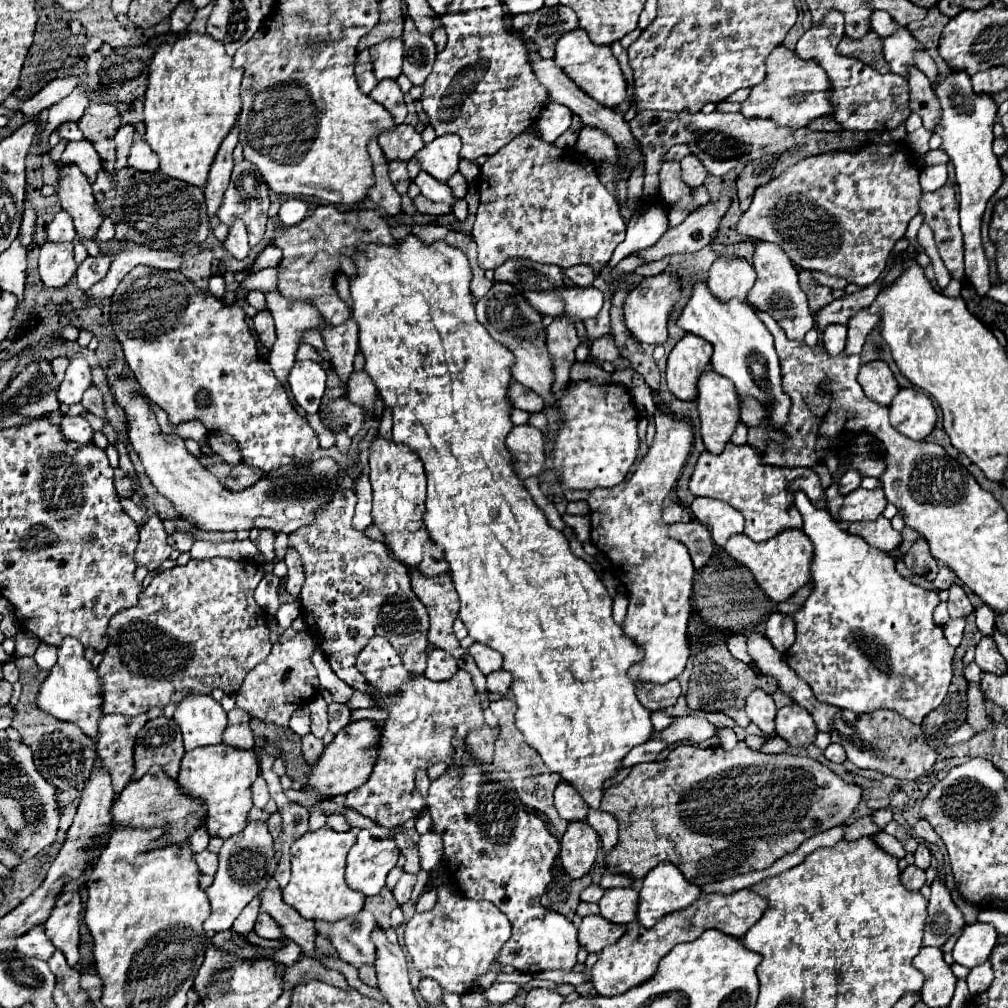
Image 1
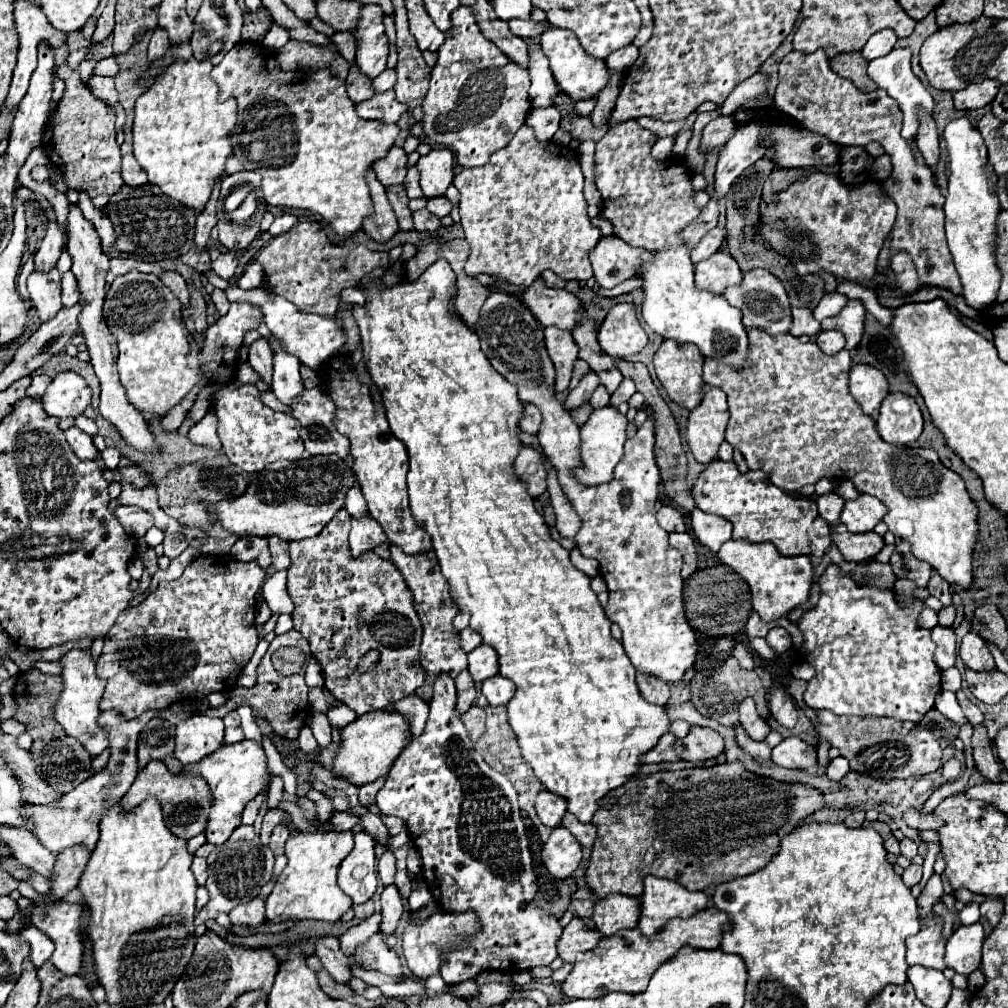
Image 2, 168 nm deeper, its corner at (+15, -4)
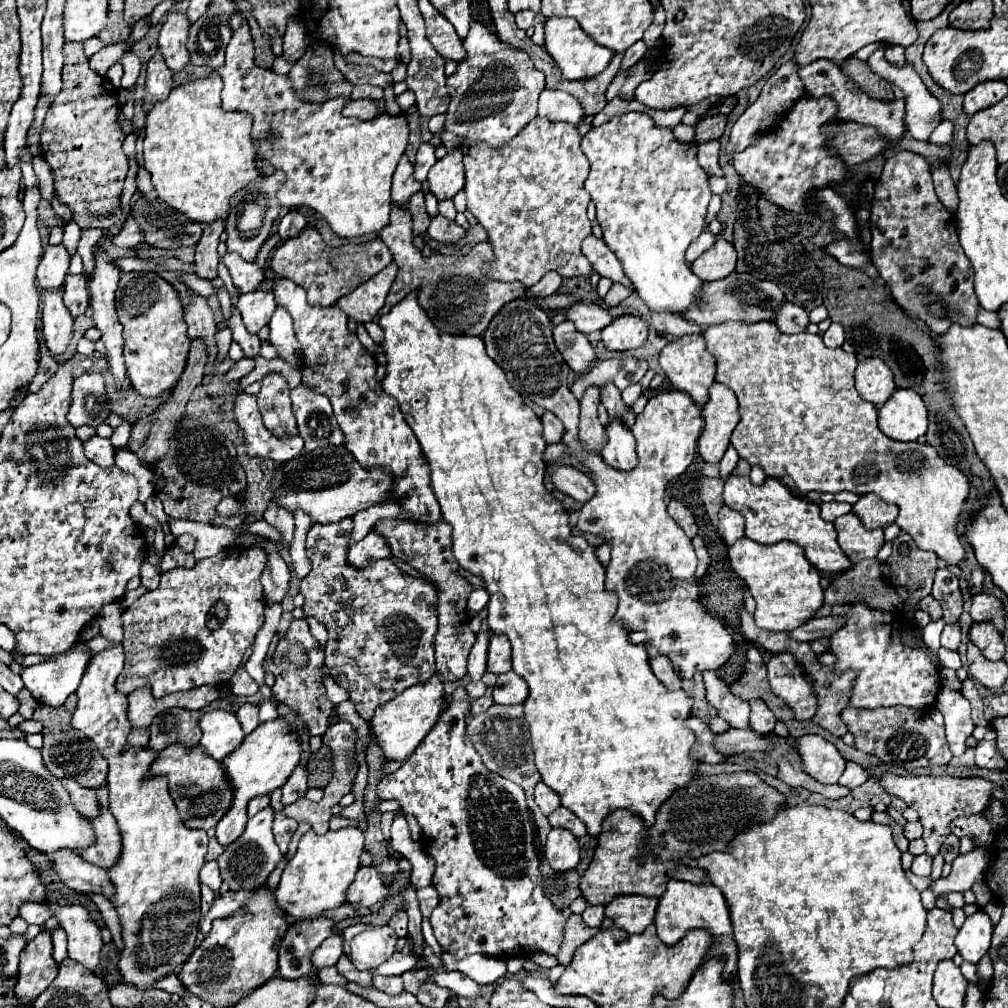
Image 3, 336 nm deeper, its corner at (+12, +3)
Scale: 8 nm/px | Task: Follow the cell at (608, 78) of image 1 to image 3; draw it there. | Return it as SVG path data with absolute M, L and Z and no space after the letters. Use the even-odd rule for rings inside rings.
M552 17L546 19L546 51L558 63L562 75L566 79L592 79L592 75L600 75L604 67L608 67L614 51L602 45L596 45L572 17Z

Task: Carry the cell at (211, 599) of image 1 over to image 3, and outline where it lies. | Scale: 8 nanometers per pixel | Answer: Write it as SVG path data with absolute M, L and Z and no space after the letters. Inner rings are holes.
M230 547L230 549L224 549L220 551L218 555L214 557L206 557L206 559L200 559L196 561L196 565L192 569L170 569L166 573L160 575L160 585L154 589L154 591L146 591L138 601L134 601L122 615L122 627L124 627L124 641L122 641L122 647L124 647L124 653L126 653L126 663L124 663L124 669L116 681L116 689L124 695L132 693L134 689L140 689L140 687L150 687L152 695L154 697L164 697L164 695L170 695L170 693L176 693L176 691L184 691L184 689L194 689L194 687L202 687L202 685L216 685L216 687L224 687L230 683L234 671L238 669L238 665L242 663L242 657L244 653L248 651L250 643L254 641L254 635L258 631L258 627L264 623L264 593L262 593L262 585L260 585L260 573L262 569L266 567L266 553L260 549L260 547Z

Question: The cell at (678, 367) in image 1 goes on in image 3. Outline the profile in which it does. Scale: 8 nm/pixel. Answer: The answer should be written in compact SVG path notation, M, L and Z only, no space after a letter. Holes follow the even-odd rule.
M684 335L676 341L670 341L662 353L660 353L660 367L666 373L666 377L670 379L670 383L682 391L688 393L698 405L704 405L708 401L708 389L714 383L714 357L706 351L706 343L702 335Z

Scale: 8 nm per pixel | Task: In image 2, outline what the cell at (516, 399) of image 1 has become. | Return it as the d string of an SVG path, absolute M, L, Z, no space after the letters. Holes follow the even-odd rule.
M527 404L523 410L523 418L521 418L521 430L527 434L537 434L539 426L541 426L541 412L537 406Z

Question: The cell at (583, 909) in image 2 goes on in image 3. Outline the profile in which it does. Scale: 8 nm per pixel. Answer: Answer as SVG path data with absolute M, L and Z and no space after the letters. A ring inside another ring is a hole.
M588 905L582 913L582 919L590 927L600 927L600 923L604 919L604 907L602 905Z

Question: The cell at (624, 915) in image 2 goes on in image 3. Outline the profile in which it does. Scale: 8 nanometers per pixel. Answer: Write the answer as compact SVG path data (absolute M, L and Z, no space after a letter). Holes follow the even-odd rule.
M618 895L604 907L604 915L610 917L616 927L628 933L642 933L654 921L656 905L656 897Z

